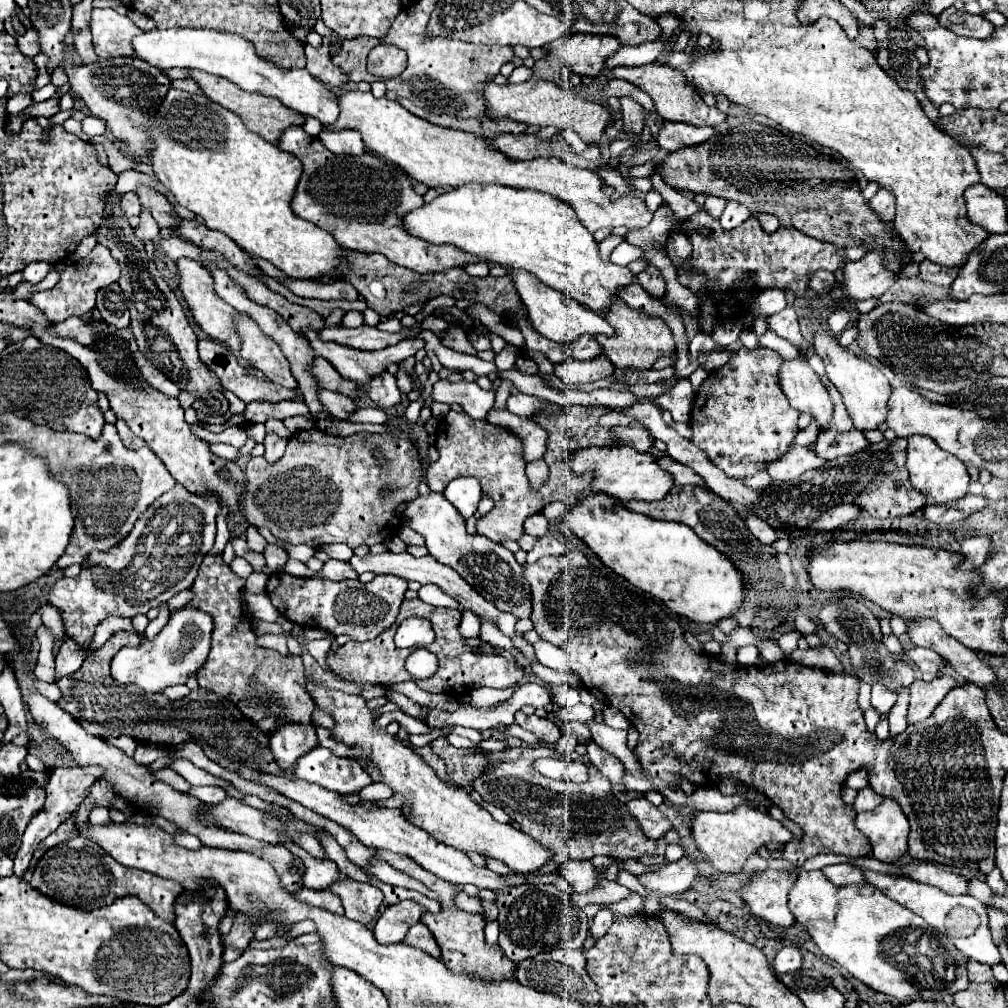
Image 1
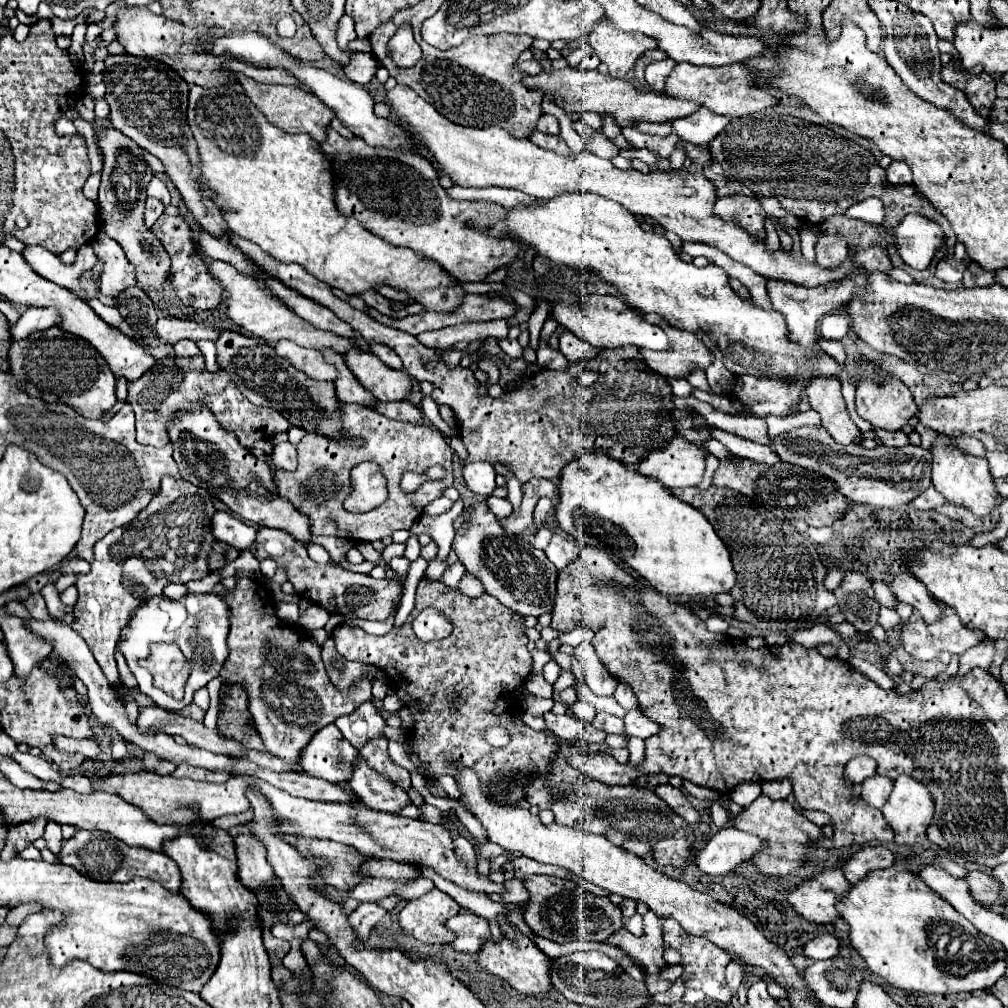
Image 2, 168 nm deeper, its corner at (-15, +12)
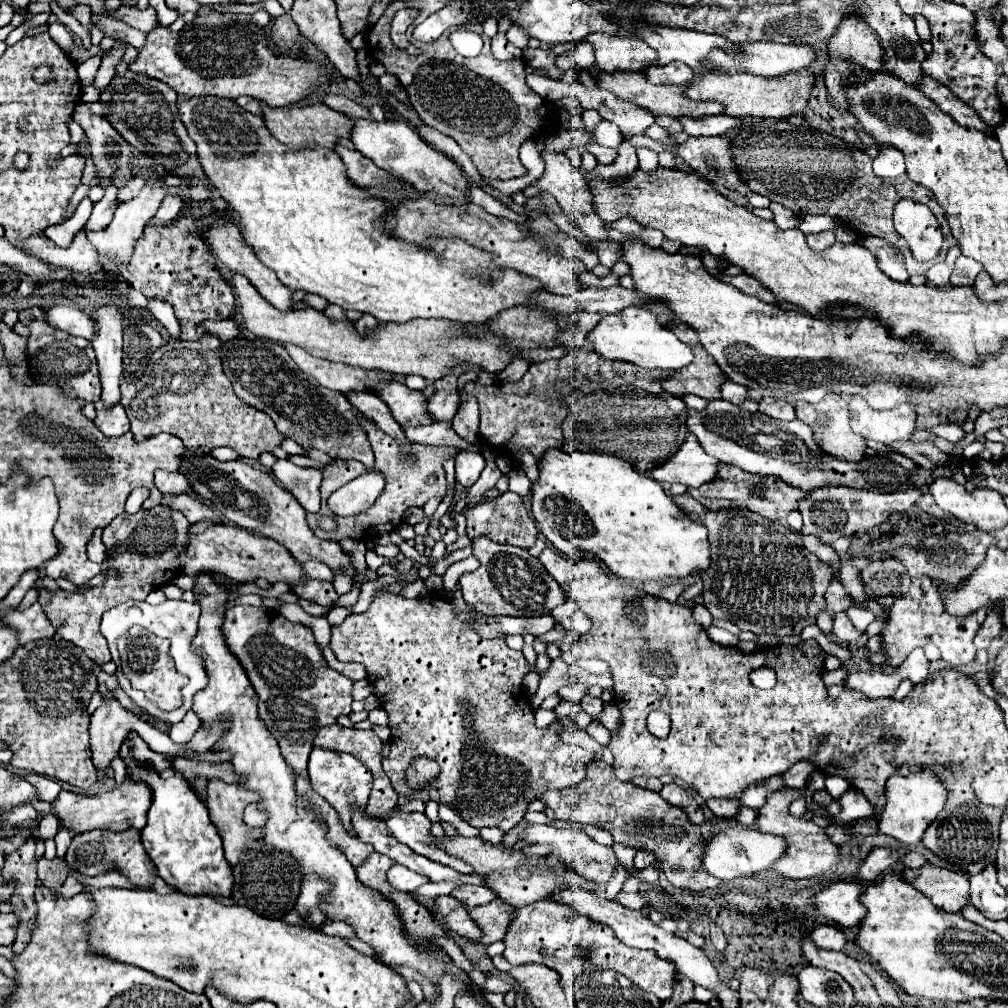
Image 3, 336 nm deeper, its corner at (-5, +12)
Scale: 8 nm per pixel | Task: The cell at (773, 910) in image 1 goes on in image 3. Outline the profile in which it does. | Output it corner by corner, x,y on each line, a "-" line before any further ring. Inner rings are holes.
833,882
825,886
813,900
817,904
819,914
833,920
837,926
855,928
865,918
865,906
859,900
863,892
863,884

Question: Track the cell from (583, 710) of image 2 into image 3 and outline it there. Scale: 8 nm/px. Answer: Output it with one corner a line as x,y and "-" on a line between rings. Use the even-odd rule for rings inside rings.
573,682
573,684
563,686
563,688
559,690
559,694
563,696
563,700
571,700
571,702
579,704
581,698
587,694
587,690
589,690
587,684
577,684
577,682

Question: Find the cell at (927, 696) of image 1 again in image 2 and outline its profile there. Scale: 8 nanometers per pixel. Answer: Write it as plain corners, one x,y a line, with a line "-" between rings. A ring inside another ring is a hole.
983,640
983,644
977,644
975,648
969,648
959,658
959,672
955,674
955,678
967,676
977,666
983,668
983,670
989,670
991,668
991,662
993,662
993,642
991,640

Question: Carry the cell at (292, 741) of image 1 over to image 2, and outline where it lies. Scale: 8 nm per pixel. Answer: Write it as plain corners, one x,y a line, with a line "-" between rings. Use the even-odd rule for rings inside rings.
329,724
313,734
307,746
301,750
299,764
307,774
315,778
323,778
327,782
347,782
347,768
351,768
351,760
359,752
343,740
339,728

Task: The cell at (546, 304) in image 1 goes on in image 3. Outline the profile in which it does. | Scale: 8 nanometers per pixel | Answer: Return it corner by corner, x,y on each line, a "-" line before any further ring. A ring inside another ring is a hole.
625,308
617,314
605,316
589,334
589,342
593,344
593,350
599,352
603,358
631,362
635,366
647,368
647,370
681,370
683,366
691,364
693,354
687,344
683,344
673,330
663,326
649,310
645,308

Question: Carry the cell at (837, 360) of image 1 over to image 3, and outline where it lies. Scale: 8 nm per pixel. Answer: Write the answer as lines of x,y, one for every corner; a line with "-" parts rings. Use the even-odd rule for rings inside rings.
849,402
851,410
851,428
859,436
883,444
895,444
903,440
911,440
915,430
915,408
909,404
901,404
893,410
877,412
869,408
867,402

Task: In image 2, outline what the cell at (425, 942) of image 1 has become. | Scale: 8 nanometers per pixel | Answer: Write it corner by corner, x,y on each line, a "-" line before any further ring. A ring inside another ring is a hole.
459,914
459,916
449,918
445,924
455,934
455,940
449,946
459,952
473,954
483,946
483,940
491,936
487,920
475,914

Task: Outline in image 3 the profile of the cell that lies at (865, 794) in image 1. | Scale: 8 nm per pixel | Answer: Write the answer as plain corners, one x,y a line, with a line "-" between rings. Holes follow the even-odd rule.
851,788
847,790
841,798
839,798
839,806
841,806
841,812
837,816
831,818
833,824
849,824
853,820
859,820
859,818
869,818
873,816
873,806
865,800
865,796
861,796
859,790

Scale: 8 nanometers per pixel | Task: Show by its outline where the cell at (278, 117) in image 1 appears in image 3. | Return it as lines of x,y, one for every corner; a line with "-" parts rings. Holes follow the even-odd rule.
311,104
311,106
289,106
289,108
269,108
263,106
263,118
269,132
283,144
293,148
313,148
313,146
329,146
333,148
339,138
351,138
353,120
331,110
325,104

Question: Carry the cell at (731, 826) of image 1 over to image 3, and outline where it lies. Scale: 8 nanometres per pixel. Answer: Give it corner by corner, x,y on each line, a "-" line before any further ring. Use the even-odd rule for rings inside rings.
785,788
779,792
773,792
767,798
767,804
761,808
759,818
757,818
757,830
761,832
773,832
779,836
787,836
789,840
789,852
785,854
785,858
781,858
773,870
777,870
781,876
785,878
817,878
821,874
825,874
827,870
831,870
839,860
841,860
841,852
839,846
831,842
831,838
825,834
825,830
821,826
817,826
815,822
811,822
809,818
795,818
789,812
789,804
795,798
805,796
805,788
793,790
793,788

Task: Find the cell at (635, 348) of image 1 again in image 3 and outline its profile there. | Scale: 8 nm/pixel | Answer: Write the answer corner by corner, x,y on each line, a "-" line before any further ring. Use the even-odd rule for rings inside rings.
701,348
701,364
691,364
681,370
683,378
663,380
663,388
677,398
695,394
707,402
721,400
721,384
727,382
727,376
721,372
713,356

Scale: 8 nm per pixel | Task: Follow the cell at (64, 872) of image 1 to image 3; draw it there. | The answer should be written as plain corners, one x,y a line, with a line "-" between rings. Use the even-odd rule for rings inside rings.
129,828
123,832
111,832
111,830
95,829
93,832
85,832
85,834
77,834
73,838
73,842
69,845
65,862
69,868
85,874
85,876
99,876
105,872
105,866
113,864
121,874
125,874
135,886
147,888
155,882
157,878
157,870
153,866
153,862
149,860
141,840
139,840
139,830

